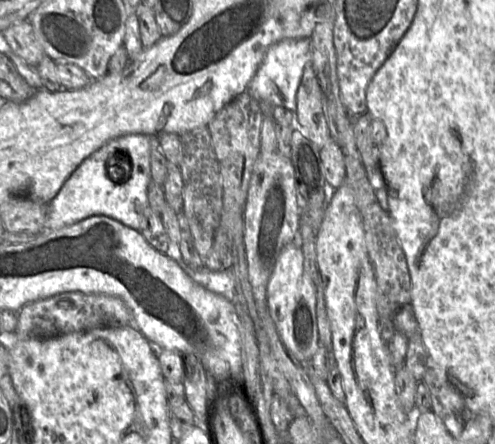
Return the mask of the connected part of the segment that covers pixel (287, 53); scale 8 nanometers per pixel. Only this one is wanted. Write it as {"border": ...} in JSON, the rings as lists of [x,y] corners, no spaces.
{"border":[[[311,38],[279,41],[267,50],[262,63],[247,87],[247,91],[265,106],[266,112],[270,112],[274,106],[281,105],[295,113],[297,90],[304,67],[309,61],[312,61]]]}

